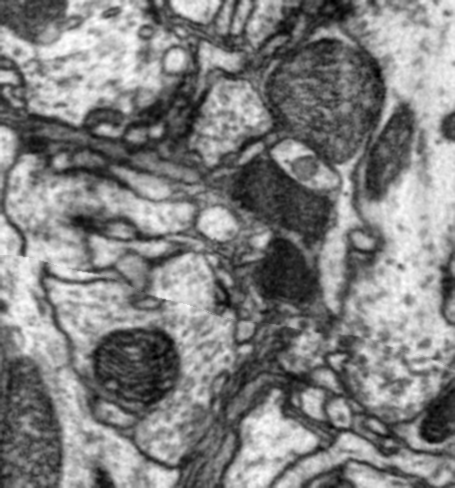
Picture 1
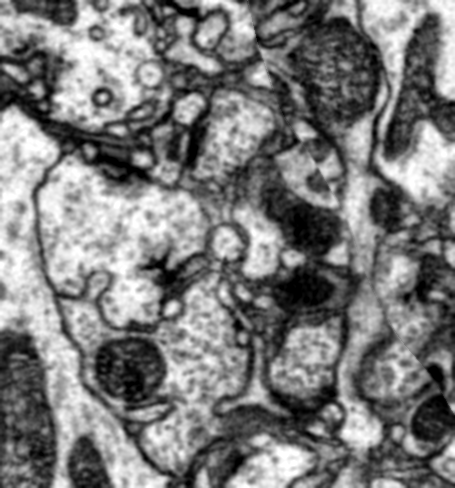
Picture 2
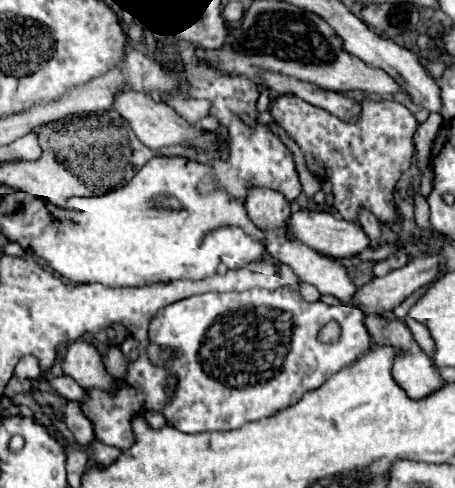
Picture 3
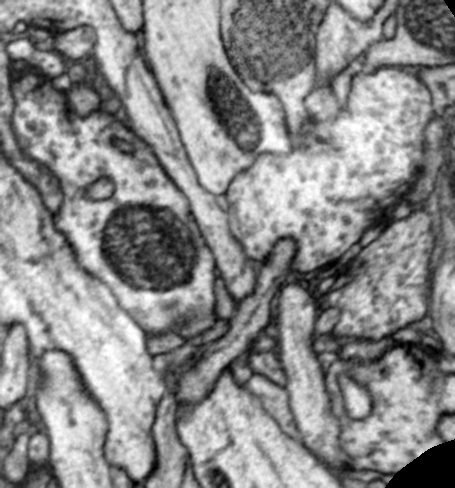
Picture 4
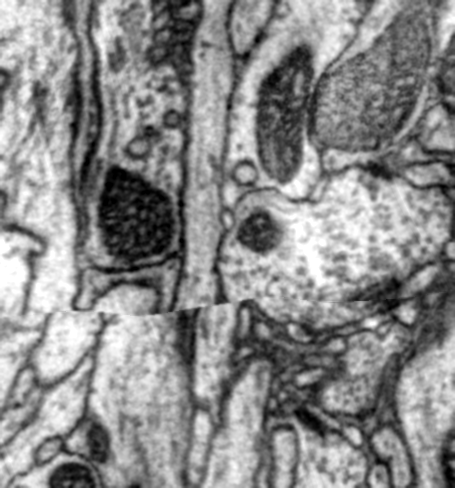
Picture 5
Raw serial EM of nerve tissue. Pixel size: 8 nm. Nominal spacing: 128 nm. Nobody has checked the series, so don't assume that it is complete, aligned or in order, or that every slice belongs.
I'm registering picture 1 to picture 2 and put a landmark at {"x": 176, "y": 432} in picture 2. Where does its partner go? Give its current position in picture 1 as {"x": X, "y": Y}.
{"x": 182, "y": 431}

